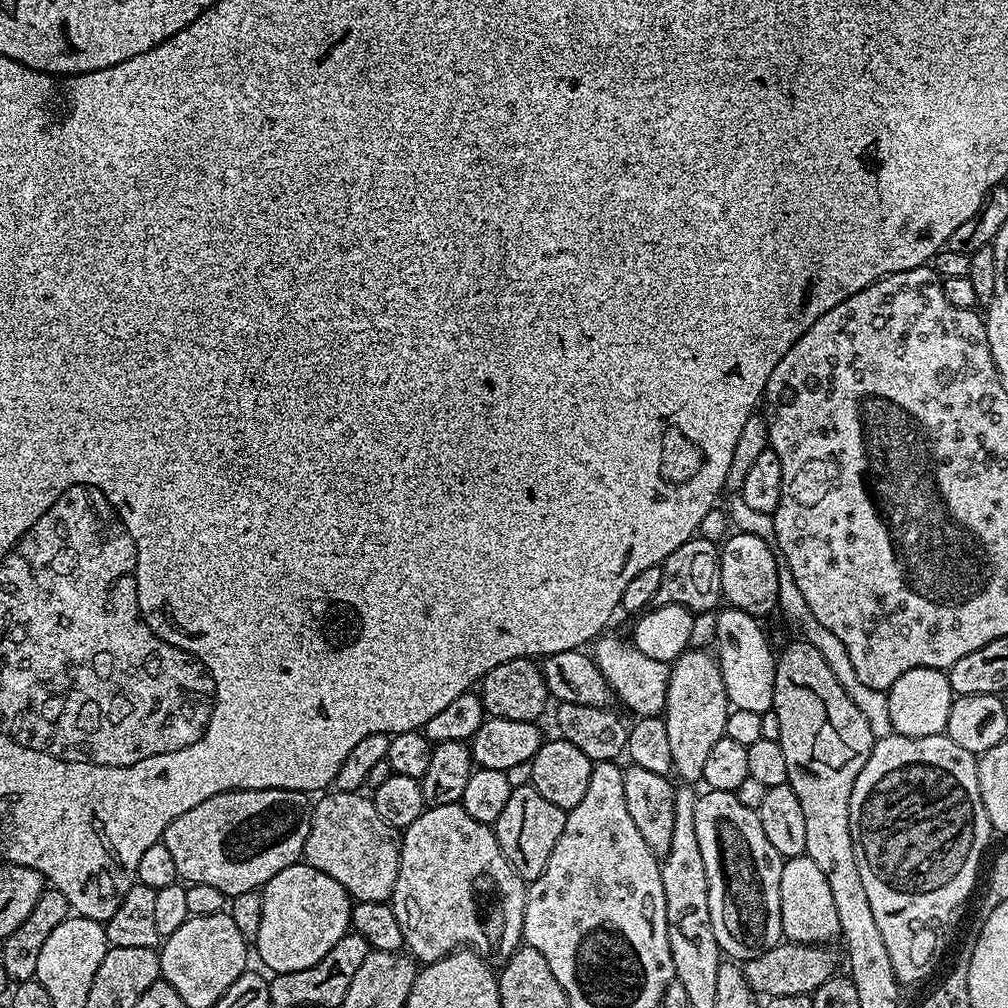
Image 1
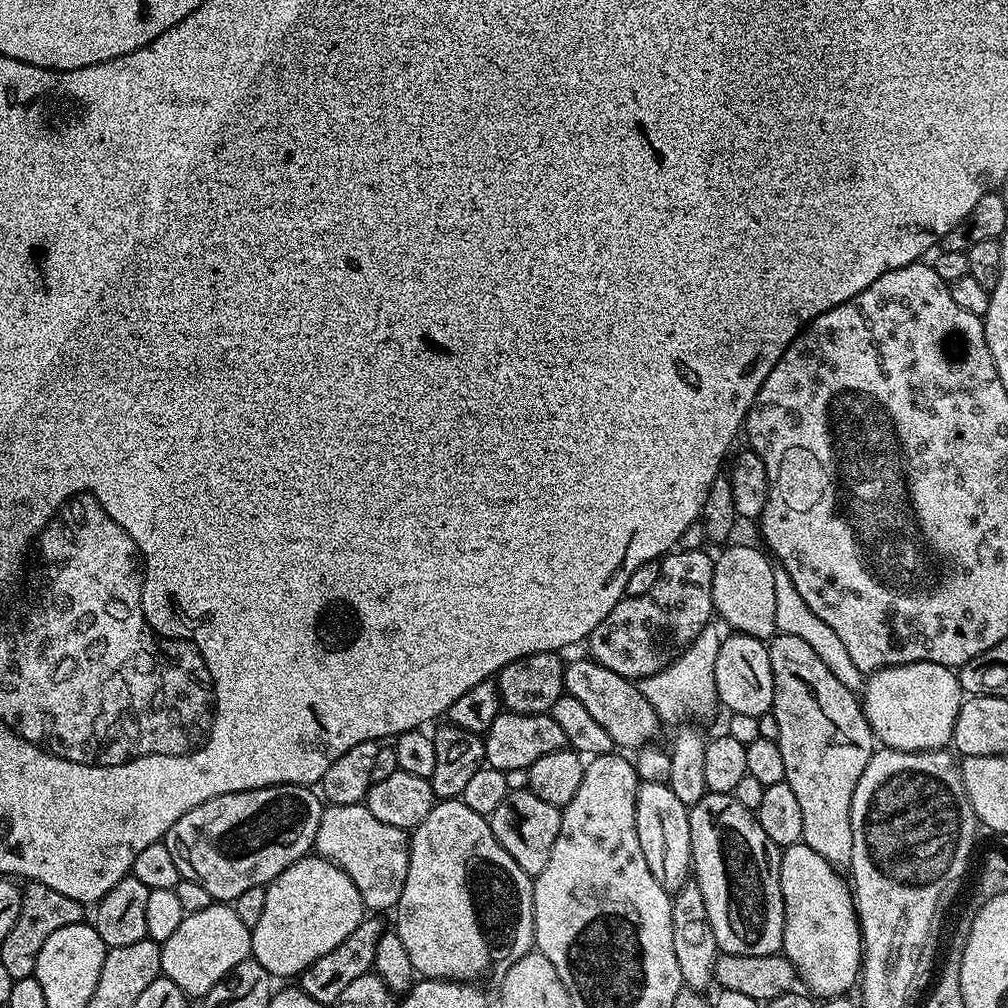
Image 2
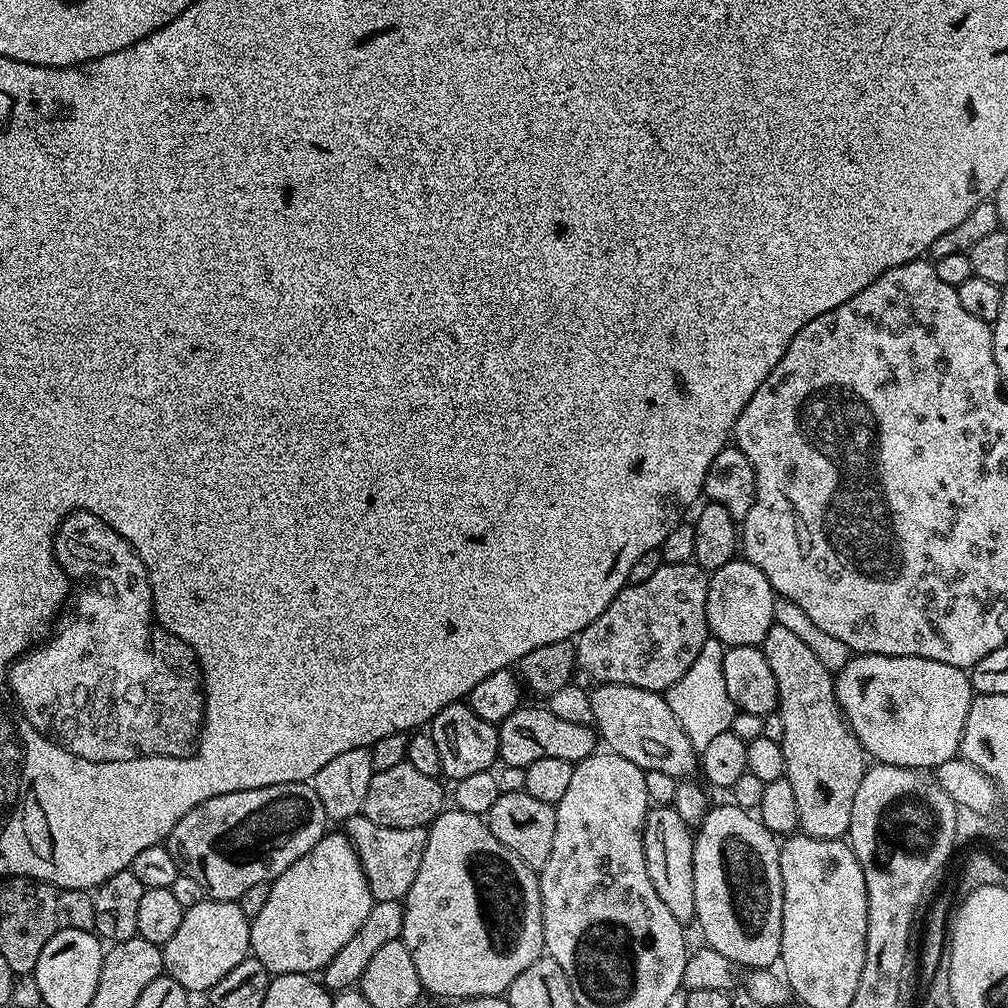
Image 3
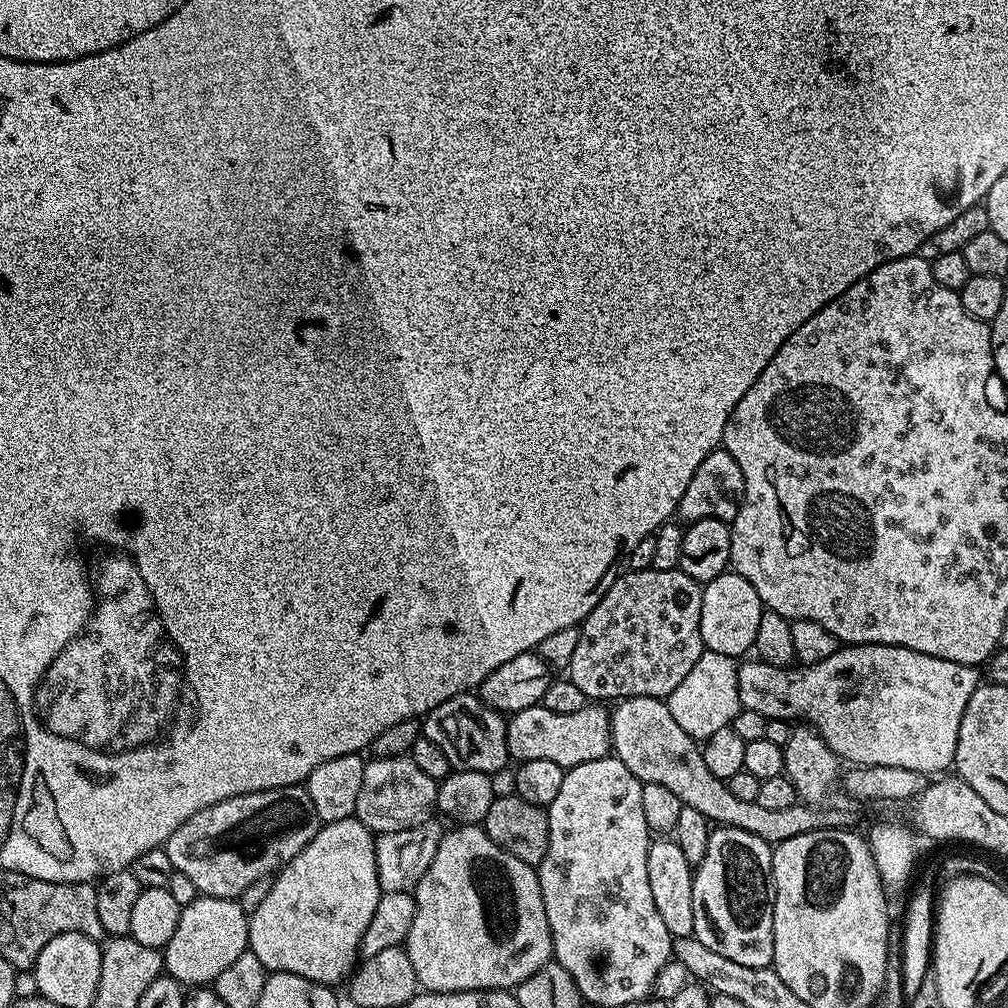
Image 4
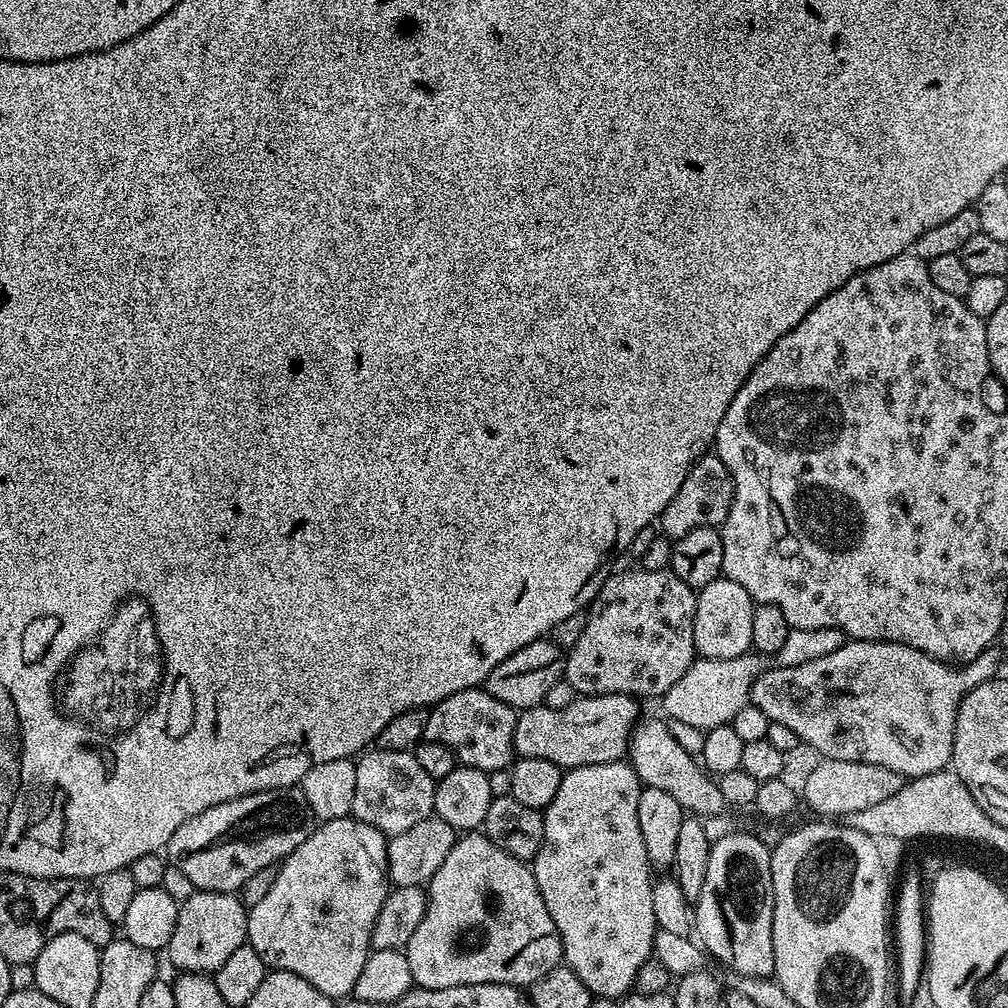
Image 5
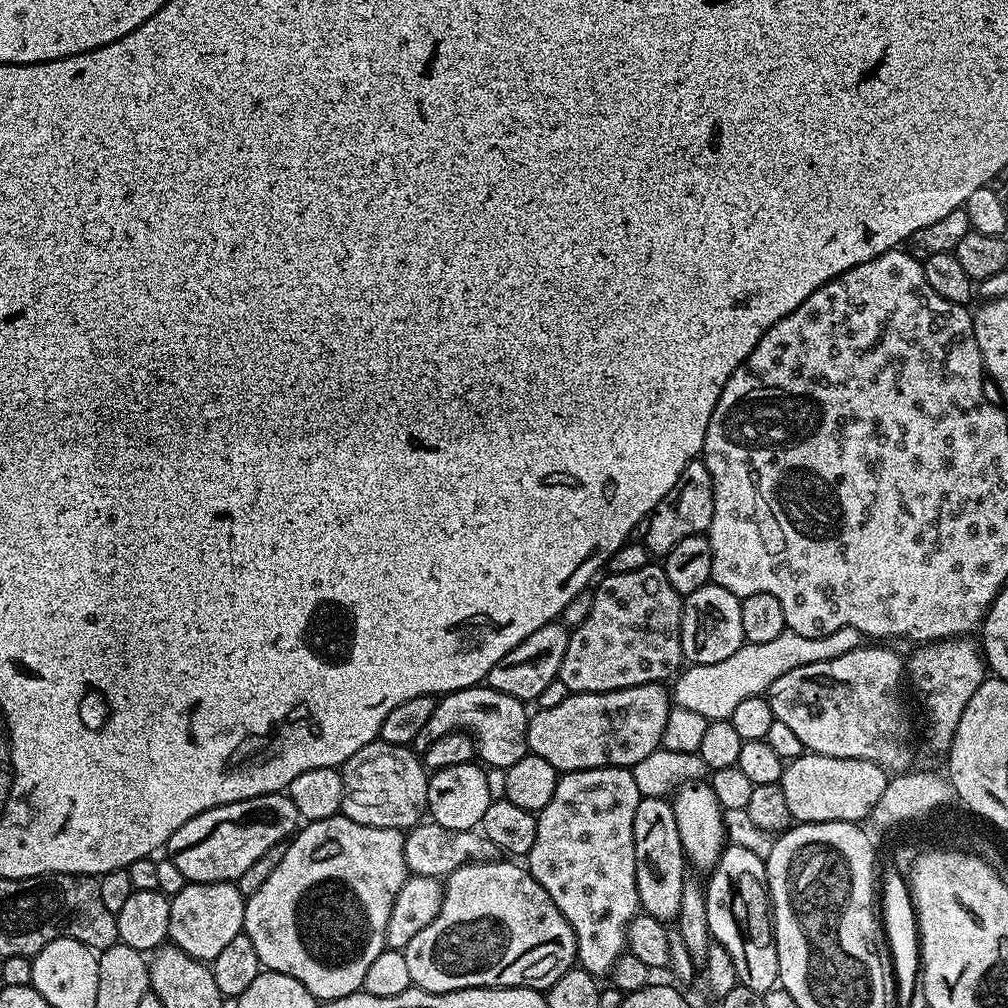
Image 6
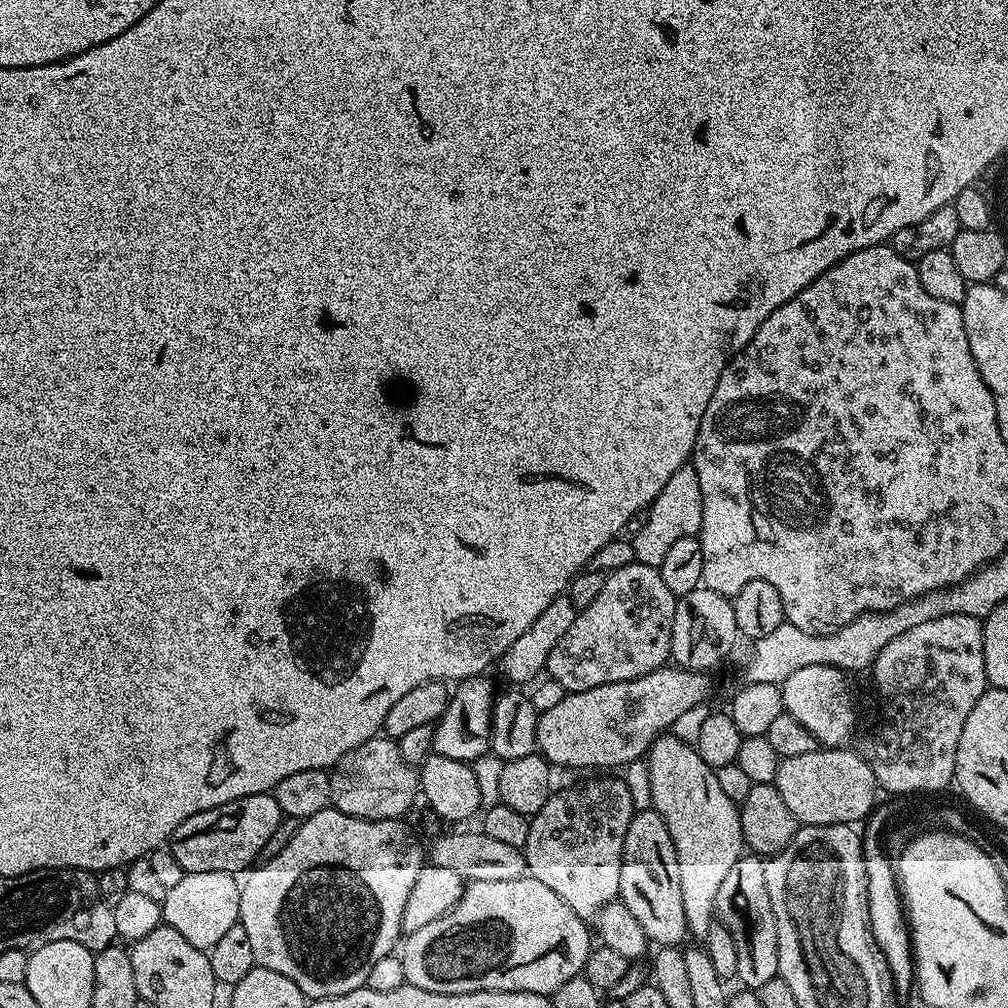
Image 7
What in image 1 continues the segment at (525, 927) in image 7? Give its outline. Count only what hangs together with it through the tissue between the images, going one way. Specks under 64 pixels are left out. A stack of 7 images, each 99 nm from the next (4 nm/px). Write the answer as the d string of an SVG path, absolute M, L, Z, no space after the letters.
M461 803L434 806L433 808L425 807L423 814L414 822L410 822L408 828L403 829L402 843L400 846L400 865L398 866L398 882L394 882L394 890L392 891L390 903L394 910L394 918L398 918L398 926L402 926L404 948L407 949L421 965L432 964L434 961L440 960L448 955L449 952L464 949L478 952L485 958L493 958L492 956L507 958L511 956L517 948L521 947L524 939L526 881L514 870L514 866L510 866L506 854L502 854L502 850L496 841L495 831L493 831L489 825L478 822L478 818L470 818L470 814L466 814L464 805Z

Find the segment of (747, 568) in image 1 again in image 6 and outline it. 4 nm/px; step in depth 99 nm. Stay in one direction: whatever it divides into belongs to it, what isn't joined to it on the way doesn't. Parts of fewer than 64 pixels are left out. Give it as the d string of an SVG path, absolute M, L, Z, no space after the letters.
M711 582L683 597L680 637L682 654L689 665L722 662L722 658L730 658L734 650L738 650L746 643L742 634L740 601L741 597L730 594L730 590Z

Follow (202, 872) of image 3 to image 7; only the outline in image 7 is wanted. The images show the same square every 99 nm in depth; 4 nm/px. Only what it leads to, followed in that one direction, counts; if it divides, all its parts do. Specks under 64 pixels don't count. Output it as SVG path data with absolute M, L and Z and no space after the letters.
M267 792L254 794L246 798L238 798L234 802L226 802L217 808L202 808L198 814L184 817L182 826L175 828L168 837L166 847L174 854L174 858L178 858L178 866L182 866L185 872L222 870L240 874L257 863L262 846L266 846L266 841L274 835L274 830L278 830L278 822L281 819L280 807L272 795Z

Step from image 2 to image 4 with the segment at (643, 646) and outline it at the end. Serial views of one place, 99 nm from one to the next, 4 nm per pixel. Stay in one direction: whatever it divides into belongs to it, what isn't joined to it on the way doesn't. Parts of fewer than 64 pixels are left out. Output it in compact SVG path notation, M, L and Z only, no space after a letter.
M669 522L656 529L654 533L654 562L651 568L638 568L635 570L624 570L617 575L612 584L602 594L598 606L590 610L590 614L579 625L578 644L588 644L584 636L592 636L596 628L604 632L604 628L652 628L652 692L662 692L665 697L694 670L694 662L698 662L700 655L706 651L700 633L702 622L702 588L694 578L681 572L679 567L680 555L682 554L682 538L684 528L679 523Z

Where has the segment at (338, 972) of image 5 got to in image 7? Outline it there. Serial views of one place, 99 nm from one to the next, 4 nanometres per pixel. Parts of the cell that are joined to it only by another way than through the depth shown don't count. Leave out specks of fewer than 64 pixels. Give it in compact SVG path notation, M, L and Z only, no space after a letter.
M334 807L323 808L309 820L301 823L300 829L290 838L290 843L282 849L278 858L270 858L265 864L257 863L243 877L240 885L240 924L250 937L250 946L254 950L254 958L259 967L274 970L274 974L283 974L290 978L298 990L309 1001L330 998L338 994L350 994L350 990L358 990L367 985L370 970L382 958L393 955L394 949L402 940L402 910L406 907L406 898L410 889L418 878L418 870L422 870L426 863L426 852L420 849L420 840L412 833L407 819L399 820L363 820L350 814L342 814Z

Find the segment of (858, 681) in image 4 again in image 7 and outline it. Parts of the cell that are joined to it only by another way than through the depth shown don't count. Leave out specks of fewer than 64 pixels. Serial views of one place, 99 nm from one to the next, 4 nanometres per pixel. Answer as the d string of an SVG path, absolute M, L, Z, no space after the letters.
M805 666L803 670L794 670L790 678L786 678L780 685L782 702L785 712L789 712L815 738L817 745L826 748L838 748L849 743L852 731L856 728L856 704L852 701L852 684L849 673L843 668L834 666Z

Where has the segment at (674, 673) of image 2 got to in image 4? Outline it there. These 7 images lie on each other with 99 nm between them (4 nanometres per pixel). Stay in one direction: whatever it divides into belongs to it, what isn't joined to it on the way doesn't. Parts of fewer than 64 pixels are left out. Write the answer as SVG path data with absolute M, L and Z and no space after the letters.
M704 651L694 662L694 670L674 686L674 690L666 697L670 714L674 716L678 726L686 730L698 742L710 738L710 734L729 727L734 717L741 710L738 694L738 664L733 657L717 652Z

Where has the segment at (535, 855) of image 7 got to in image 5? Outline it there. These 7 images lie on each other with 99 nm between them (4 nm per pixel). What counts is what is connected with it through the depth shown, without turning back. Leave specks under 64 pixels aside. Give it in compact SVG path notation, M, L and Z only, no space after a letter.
M628 762L591 764L581 768L567 769L562 778L562 786L558 786L558 794L554 794L554 802L550 802L550 806L543 809L542 846L538 850L536 859L530 864L534 878L538 882L538 890L542 894L542 902L546 902L546 910L550 910L550 918L554 918L554 926L560 935L560 941L564 947L563 963L571 968L574 974L578 974L578 978L582 978L582 982L592 991L593 996L620 998L631 993L636 983L638 970L642 970L644 963L652 956L652 943L658 931L654 916L654 898L652 897L654 876L651 876L653 873L650 871L648 863L646 842L642 842L642 830L638 826L638 798L641 787L642 783L638 774Z

